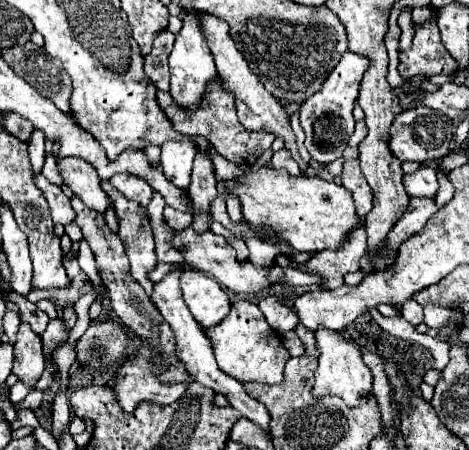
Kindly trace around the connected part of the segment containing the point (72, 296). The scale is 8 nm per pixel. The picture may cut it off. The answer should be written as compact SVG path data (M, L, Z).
M77 259L73 261L67 261L65 263L65 269L67 269L67 275L71 279L71 285L67 289L47 289L47 291L31 291L29 293L29 299L33 303L41 301L41 299L55 299L61 307L65 307L67 303L75 303L81 295L85 295L87 291L91 291L91 281L89 277L79 269L79 263Z

